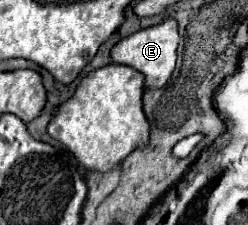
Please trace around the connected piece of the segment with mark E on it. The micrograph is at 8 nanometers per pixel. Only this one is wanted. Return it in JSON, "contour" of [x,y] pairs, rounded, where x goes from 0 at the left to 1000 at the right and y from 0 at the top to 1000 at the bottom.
{"contour":[[[677,80],[637,116],[605,116],[581,133],[556,133],[508,169],[492,169],[460,213],[452,213],[452,267],[468,284],[508,284],[548,302],[589,338],[589,391],[653,391],[702,302],[710,302],[710,196],[718,196],[718,151],[710,151],[710,89]]]}

